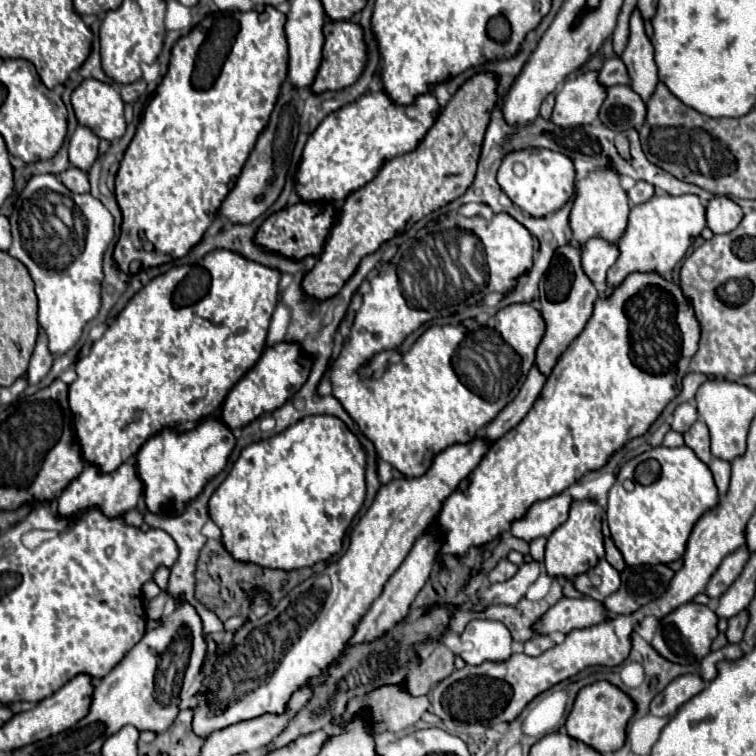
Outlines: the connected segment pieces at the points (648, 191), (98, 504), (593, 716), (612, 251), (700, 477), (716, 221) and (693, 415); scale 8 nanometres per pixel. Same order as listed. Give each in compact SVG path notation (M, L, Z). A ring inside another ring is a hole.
M637 182L631 190L629 190L629 198L633 204L643 204L647 200L651 200L653 196L653 186L647 182Z
M131 462L121 464L111 474L101 474L95 466L87 464L83 468L83 472L57 498L57 514L61 518L71 518L81 510L99 508L107 518L121 518L125 512L137 508L141 492L143 492L143 486L141 486L141 482L137 478L137 472L135 472L135 466Z
M601 680L601 682L589 684L579 690L565 726L567 726L567 734L571 738L581 740L587 746L595 748L597 752L605 754L605 752L615 752L625 744L627 722L631 720L633 714L635 714L635 702L623 690L619 690L615 684Z
M591 238L583 246L581 264L585 274L591 278L591 282L597 286L597 290L603 290L605 284L605 272L617 262L619 248L615 242Z
M687 446L679 448L653 448L633 460L629 460L617 474L617 482L609 490L607 522L615 546L623 554L629 566L639 564L669 564L683 558L687 538L699 516L717 504L717 486L713 482L711 470L703 464ZM645 460L657 460L661 464L661 474L649 486L637 484L633 492L623 488L627 478L635 476L635 468Z
M711 198L707 202L707 226L713 234L727 234L735 230L743 218L743 210L731 198Z
M685 402L685 404L677 406L677 410L673 412L673 424L671 424L671 428L673 428L675 432L679 432L679 434L685 434L687 428L691 428L691 424L697 422L697 418L699 418L699 416L697 416L695 404Z

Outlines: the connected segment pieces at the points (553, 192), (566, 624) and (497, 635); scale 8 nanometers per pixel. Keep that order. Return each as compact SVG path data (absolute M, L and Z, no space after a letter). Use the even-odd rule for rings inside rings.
M525 148L523 152L509 152L503 158L503 164L497 174L497 182L503 188L503 192L509 196L509 200L519 206L523 212L531 214L533 218L543 218L549 212L559 210L571 196L573 196L573 180L575 180L575 168L569 156L545 148ZM521 162L527 172L523 178L513 174L513 164Z
M561 598L555 606L551 606L543 618L537 622L535 630L537 634L549 634L549 632L563 632L569 634L577 628L587 628L605 622L609 612L603 612L603 604L591 598Z
M471 620L461 634L461 658L467 664L503 662L511 658L511 632L495 620Z

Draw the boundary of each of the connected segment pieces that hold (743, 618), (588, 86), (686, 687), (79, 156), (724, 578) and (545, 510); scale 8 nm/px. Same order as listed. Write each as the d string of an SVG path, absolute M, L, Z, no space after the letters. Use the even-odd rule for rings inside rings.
M747 610L739 612L739 616L733 616L729 620L729 628L727 628L727 638L731 644L739 642L743 638L743 632L745 632L745 626L747 626Z
M591 70L567 80L557 92L557 102L551 120L557 126L583 126L599 118L599 108L607 98L607 88L597 80L599 72Z
M685 674L675 678L661 694L651 702L651 714L671 716L675 714L691 696L697 696L705 688L705 682L699 674Z
M77 126L77 130L69 140L71 164L87 172L93 166L97 152L99 152L99 138L95 136L95 132L91 132L91 128L87 126Z
M741 546L735 552L731 552L729 556L723 558L723 562L717 568L717 572L711 576L711 580L707 584L705 592L707 592L709 598L719 598L723 592L727 592L727 588L735 582L735 578L743 570L743 564L747 564L747 556L749 554L751 554L749 548Z
M555 494L547 500L541 500L531 506L531 510L511 526L511 534L531 542L539 536L549 536L557 526L561 526L567 516L569 508L575 502L569 494Z

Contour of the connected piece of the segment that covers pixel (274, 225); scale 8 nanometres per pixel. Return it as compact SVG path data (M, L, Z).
M299 202L293 204L289 208L283 208L281 212L271 214L261 228L255 234L255 244L261 246L267 252L275 252L283 258L291 258L291 260L305 260L309 256L319 256L323 250L323 244L327 240L329 228L333 226L335 220L335 210L331 204L319 202L319 204L307 204L307 202Z

